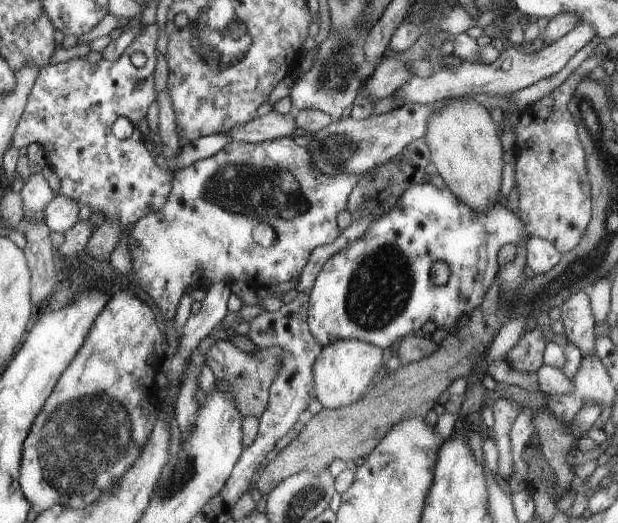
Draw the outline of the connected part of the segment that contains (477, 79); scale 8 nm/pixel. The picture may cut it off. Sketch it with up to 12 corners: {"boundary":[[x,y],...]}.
{"boundary":[[579,21],[534,53],[460,61],[391,94],[400,104],[514,93],[558,73],[594,36]]}

